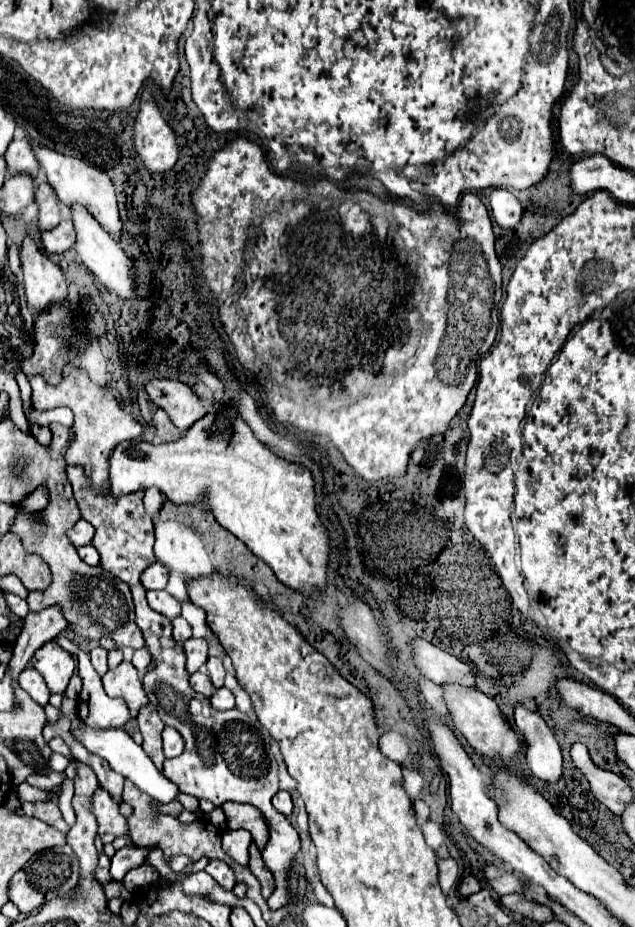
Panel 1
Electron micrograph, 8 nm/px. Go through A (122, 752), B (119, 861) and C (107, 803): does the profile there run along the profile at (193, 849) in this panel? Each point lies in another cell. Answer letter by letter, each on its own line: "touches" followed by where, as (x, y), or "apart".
A: touches (142, 791)
B: touches (143, 846)
C: touches (128, 828)

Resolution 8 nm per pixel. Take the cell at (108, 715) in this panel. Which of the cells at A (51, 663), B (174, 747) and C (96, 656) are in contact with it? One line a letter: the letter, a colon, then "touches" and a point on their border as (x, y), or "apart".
A: touches (66, 651)
B: apart
C: touches (93, 666)

